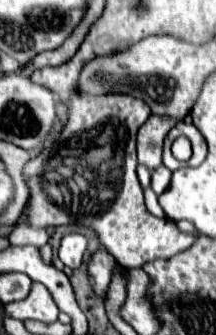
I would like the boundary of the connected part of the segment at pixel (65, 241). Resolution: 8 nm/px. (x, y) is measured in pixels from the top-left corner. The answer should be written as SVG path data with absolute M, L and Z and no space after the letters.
M69 233L61 239L59 257L69 269L77 269L81 265L85 249L87 249L87 237L81 233Z

